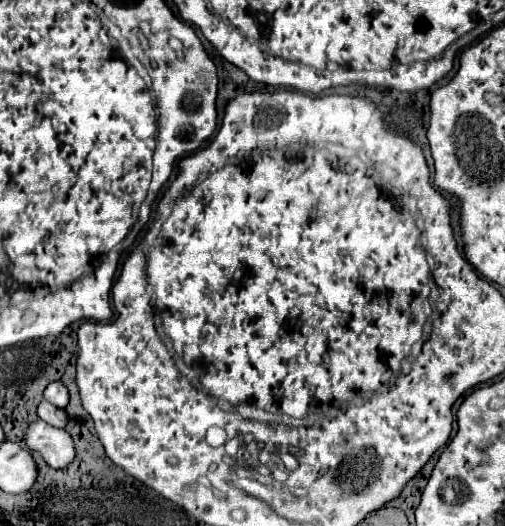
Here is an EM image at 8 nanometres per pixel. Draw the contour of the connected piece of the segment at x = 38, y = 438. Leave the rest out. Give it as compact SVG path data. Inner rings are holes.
M36 420L28 426L24 442L30 450L36 450L52 468L66 468L76 458L72 436L66 430L54 428L42 420Z

